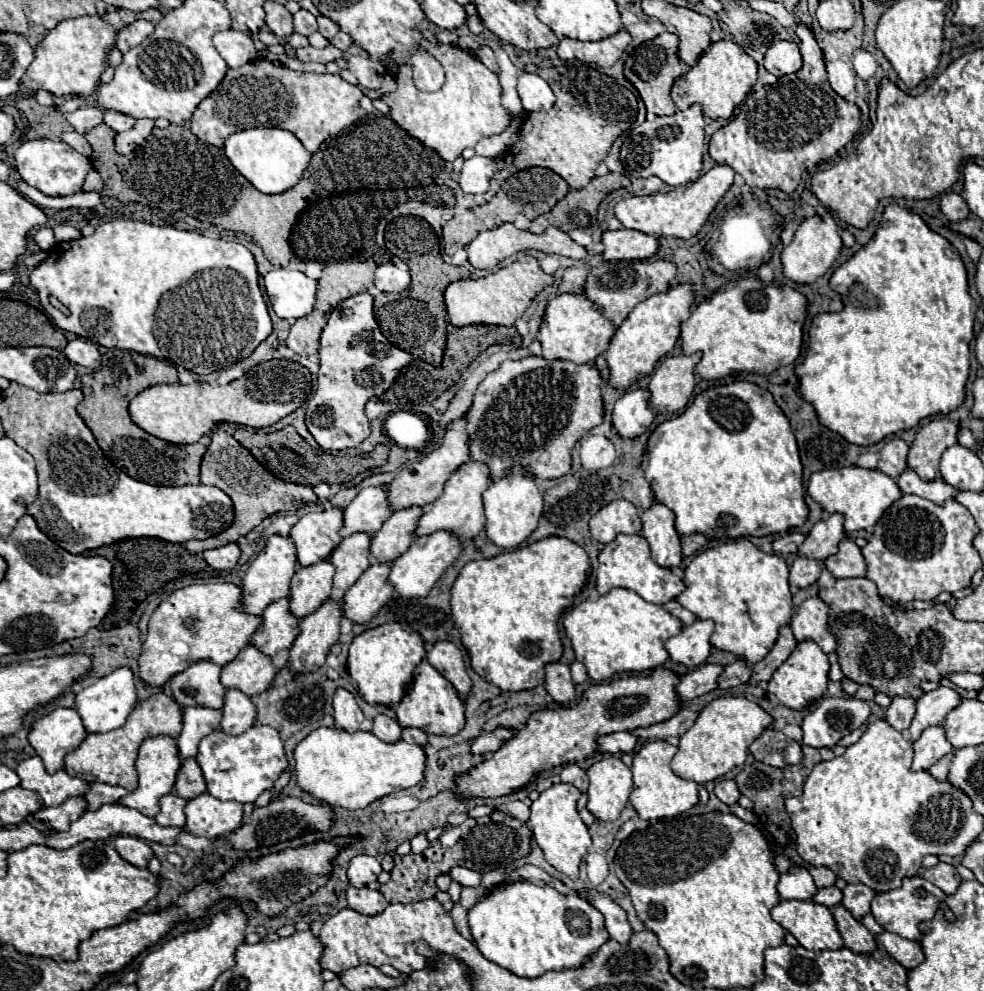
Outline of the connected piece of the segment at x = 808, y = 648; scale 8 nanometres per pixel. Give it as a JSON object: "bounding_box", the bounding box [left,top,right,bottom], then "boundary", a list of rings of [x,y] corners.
{"bounding_box":[767,641,829,711],"boundary":[[[801,641],[795,647],[795,651],[787,657],[787,661],[773,673],[767,693],[777,697],[777,701],[783,703],[785,707],[803,711],[803,709],[811,707],[827,691],[827,683],[829,683],[829,659],[827,659],[827,655],[821,651],[821,647],[817,643]]]}

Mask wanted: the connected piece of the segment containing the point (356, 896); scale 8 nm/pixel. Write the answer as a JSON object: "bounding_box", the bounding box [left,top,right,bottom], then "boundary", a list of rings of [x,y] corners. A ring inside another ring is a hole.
{"bounding_box":[347,887,389,915],"boundary":[[[349,887],[347,901],[349,901],[351,909],[355,909],[363,915],[377,915],[389,905],[377,889],[369,889],[369,887],[361,887],[361,889]]]}

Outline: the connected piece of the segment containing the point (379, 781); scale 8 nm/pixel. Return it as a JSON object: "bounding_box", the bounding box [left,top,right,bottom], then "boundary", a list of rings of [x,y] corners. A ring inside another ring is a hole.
{"bounding_box":[295,727,425,809],"boundary":[[[319,727],[311,731],[295,749],[295,773],[297,773],[297,783],[305,791],[309,791],[315,799],[325,801],[327,805],[333,807],[345,807],[345,809],[361,809],[367,807],[369,803],[391,795],[395,791],[419,785],[425,779],[425,747],[417,743],[407,743],[403,739],[395,743],[385,743],[373,733],[367,731],[355,731],[347,733],[345,729],[329,729],[329,727]]]}

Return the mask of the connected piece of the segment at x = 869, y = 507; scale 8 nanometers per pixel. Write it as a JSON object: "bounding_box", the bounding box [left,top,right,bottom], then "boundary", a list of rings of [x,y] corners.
{"bounding_box":[807,465,901,531],"boundary":[[[857,465],[841,469],[825,469],[811,475],[807,485],[809,495],[829,513],[841,513],[845,517],[845,531],[871,529],[877,519],[891,507],[893,501],[901,497],[897,481],[879,469],[863,469]]]}

